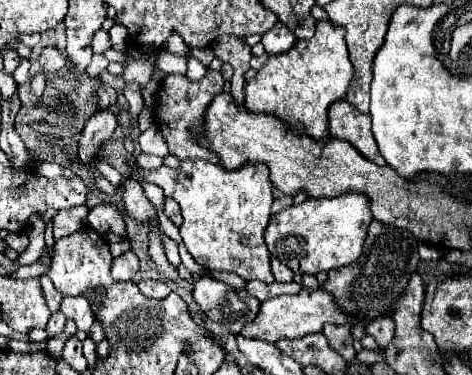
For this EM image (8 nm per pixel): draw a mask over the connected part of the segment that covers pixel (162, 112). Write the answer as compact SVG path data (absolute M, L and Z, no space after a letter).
M207 72L203 80L199 82L191 82L187 80L183 74L167 74L159 86L159 100L155 106L155 116L157 116L157 124L165 136L165 142L169 146L169 152L173 156L177 156L179 160L187 160L187 158L195 158L195 160L207 160L207 162L219 162L219 158L209 152L207 148L199 146L195 142L195 136L189 132L189 128L201 126L203 122L203 114L207 110L207 104L211 102L211 98L215 98L217 94L223 92L223 76L221 72Z

